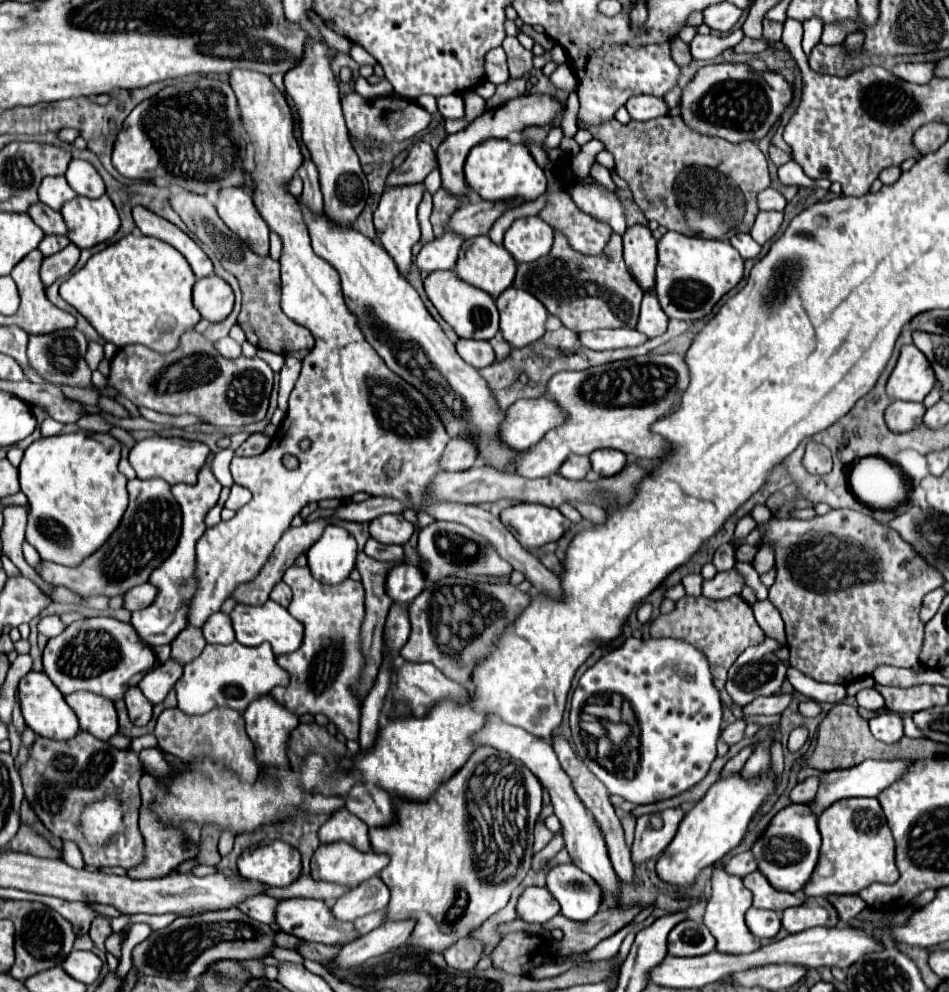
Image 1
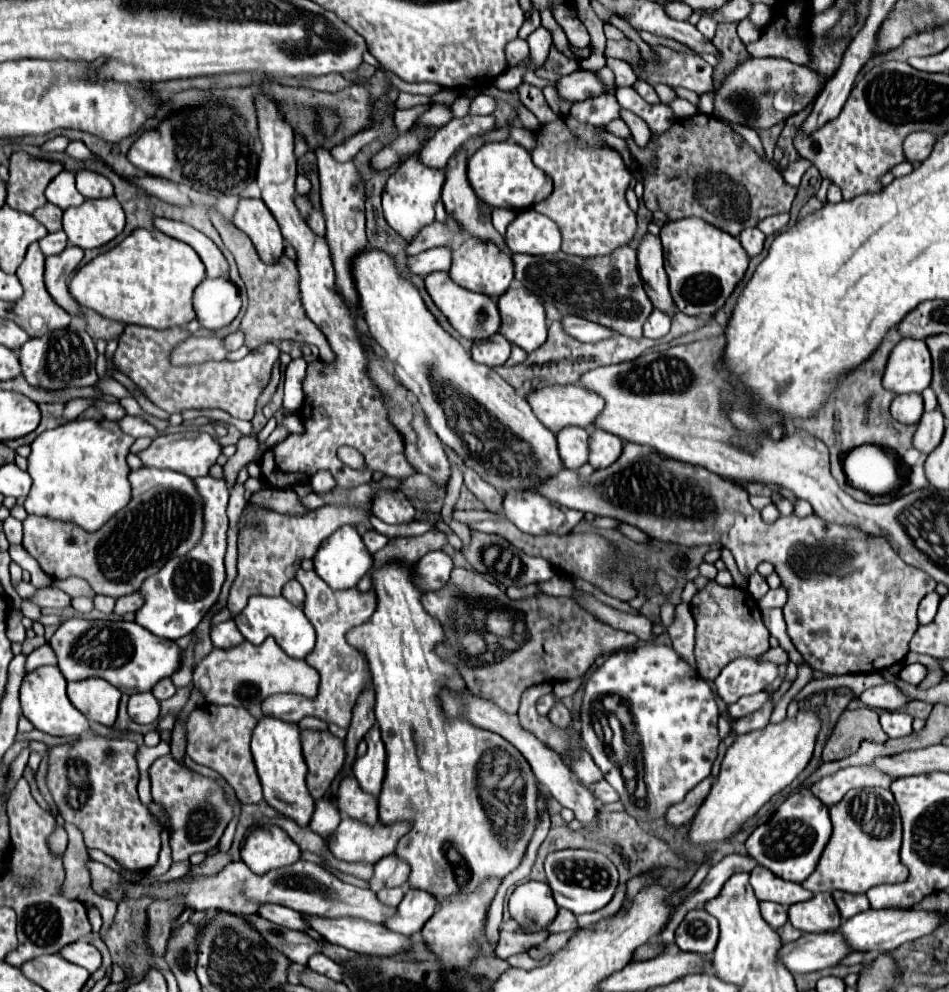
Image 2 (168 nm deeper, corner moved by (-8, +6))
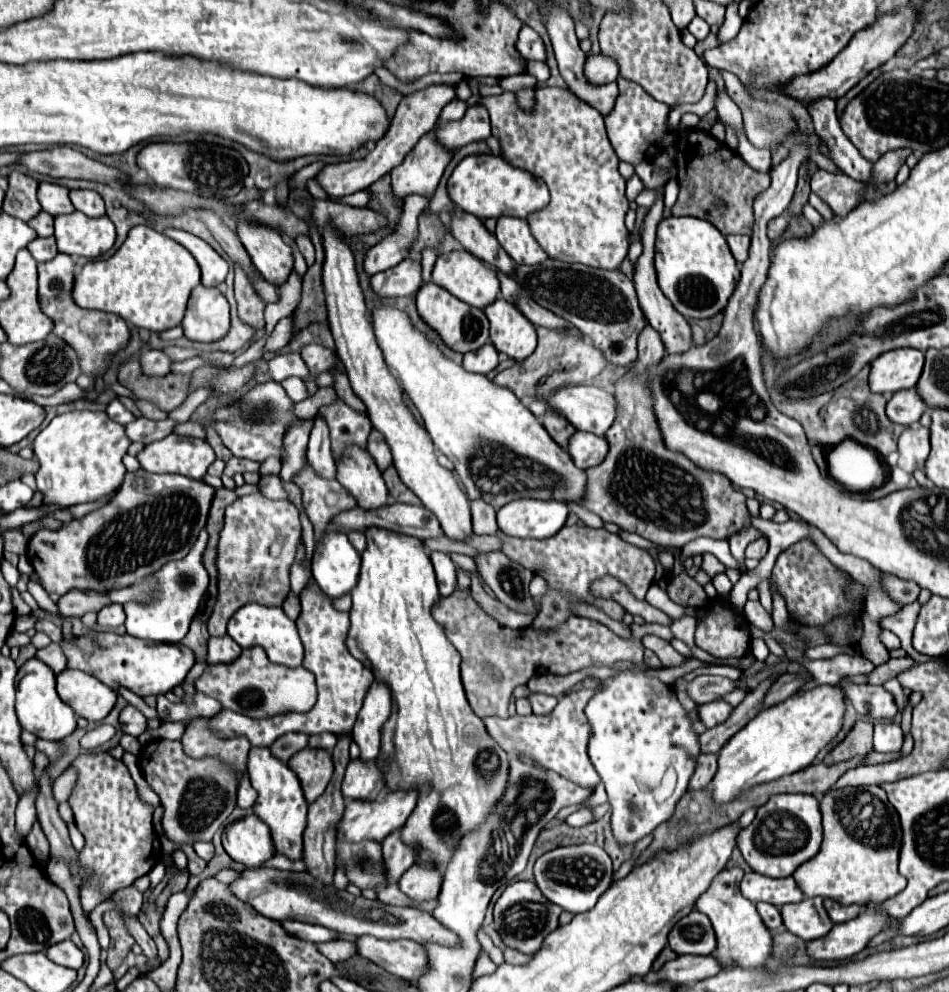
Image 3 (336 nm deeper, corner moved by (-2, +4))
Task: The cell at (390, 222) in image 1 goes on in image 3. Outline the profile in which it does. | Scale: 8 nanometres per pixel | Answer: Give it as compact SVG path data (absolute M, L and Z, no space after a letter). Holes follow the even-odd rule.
M433 132L425 134L407 154L405 162L391 170L391 190L395 198L403 202L407 196L419 194L431 200L451 156L453 152L435 142Z

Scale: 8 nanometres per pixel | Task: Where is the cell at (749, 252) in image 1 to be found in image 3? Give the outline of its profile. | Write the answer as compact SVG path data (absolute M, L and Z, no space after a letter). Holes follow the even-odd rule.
M727 236L727 244L729 244L737 264L743 264L749 258L749 246L751 246L749 236Z

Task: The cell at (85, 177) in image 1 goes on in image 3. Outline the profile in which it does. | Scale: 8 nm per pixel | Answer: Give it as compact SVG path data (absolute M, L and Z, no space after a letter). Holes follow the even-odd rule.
M71 190L69 198L77 210L81 210L87 216L103 216L105 214L105 202L95 190Z

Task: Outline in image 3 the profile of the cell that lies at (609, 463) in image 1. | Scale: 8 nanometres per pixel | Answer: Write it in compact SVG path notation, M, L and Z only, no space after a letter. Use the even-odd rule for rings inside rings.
M575 432L573 438L569 440L569 456L581 470L601 464L607 452L609 452L609 442L605 436L597 436L591 432Z

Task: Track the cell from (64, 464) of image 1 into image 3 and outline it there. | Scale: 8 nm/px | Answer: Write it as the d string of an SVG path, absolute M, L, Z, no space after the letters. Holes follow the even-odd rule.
M73 410L55 416L33 440L35 460L39 462L39 470L35 472L37 492L43 494L45 504L61 508L105 500L123 482L127 470L121 460L129 444L131 440L125 428L113 422L105 412Z

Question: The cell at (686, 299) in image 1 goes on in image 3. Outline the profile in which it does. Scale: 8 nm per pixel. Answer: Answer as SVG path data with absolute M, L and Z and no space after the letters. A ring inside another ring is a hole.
M663 218L657 226L657 242L655 242L655 268L657 268L657 280L659 280L659 288L663 290L663 294L671 300L673 308L683 314L685 318L713 318L715 314L719 314L731 294L737 288L739 282L739 268L737 262L727 246L725 236L707 220L701 218Z

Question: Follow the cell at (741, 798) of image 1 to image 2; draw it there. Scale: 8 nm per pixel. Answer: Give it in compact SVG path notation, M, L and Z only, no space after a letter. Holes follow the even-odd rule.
M799 710L795 718L767 724L763 730L737 734L721 762L721 772L709 796L691 820L689 840L695 844L715 844L741 830L741 826L753 818L757 810L771 800L771 796L789 786L805 770L813 756L819 730L821 720L817 710Z

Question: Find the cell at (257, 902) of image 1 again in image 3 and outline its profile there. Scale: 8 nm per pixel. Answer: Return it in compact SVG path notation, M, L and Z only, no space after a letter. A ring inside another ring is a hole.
M281 920L281 926L301 938L301 940L309 940L309 942L329 942L333 938L337 938L335 930L325 930L323 926L317 924L309 924L309 922L299 922L299 920Z

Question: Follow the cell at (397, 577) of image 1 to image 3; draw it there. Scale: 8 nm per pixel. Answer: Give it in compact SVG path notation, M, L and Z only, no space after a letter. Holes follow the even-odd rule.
M431 552L431 562L437 576L437 586L441 596L449 596L455 590L457 578L455 578L455 564L449 558L449 554L443 552Z

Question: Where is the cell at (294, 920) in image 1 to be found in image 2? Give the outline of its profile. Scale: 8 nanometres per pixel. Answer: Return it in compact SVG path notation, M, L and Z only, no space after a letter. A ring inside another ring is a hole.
M307 916L309 926L317 930L327 942L369 956L395 956L395 952L407 952L411 948L411 936L399 936L389 928L351 918L317 918Z

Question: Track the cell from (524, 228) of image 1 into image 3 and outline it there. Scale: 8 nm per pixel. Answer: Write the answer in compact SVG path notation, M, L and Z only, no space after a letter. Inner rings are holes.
M499 218L495 236L517 264L537 264L547 258L547 252L535 242L525 218Z

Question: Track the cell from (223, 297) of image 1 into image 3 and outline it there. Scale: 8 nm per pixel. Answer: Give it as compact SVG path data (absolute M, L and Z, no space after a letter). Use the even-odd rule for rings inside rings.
M199 284L189 298L183 318L183 330L189 340L215 342L229 330L229 302L219 288Z

